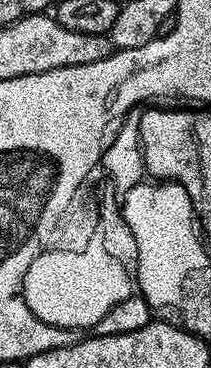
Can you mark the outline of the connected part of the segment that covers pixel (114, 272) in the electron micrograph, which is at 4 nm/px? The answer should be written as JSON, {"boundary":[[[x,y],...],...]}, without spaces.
{"boundary":[[[59,258],[51,262],[39,260],[29,276],[27,276],[27,304],[37,308],[43,326],[51,326],[51,330],[71,330],[71,334],[79,334],[82,338],[95,338],[99,324],[107,318],[108,312],[120,310],[122,305],[129,304],[136,295],[127,292],[127,278],[123,270],[109,258],[95,258],[95,270],[59,270]]]}

